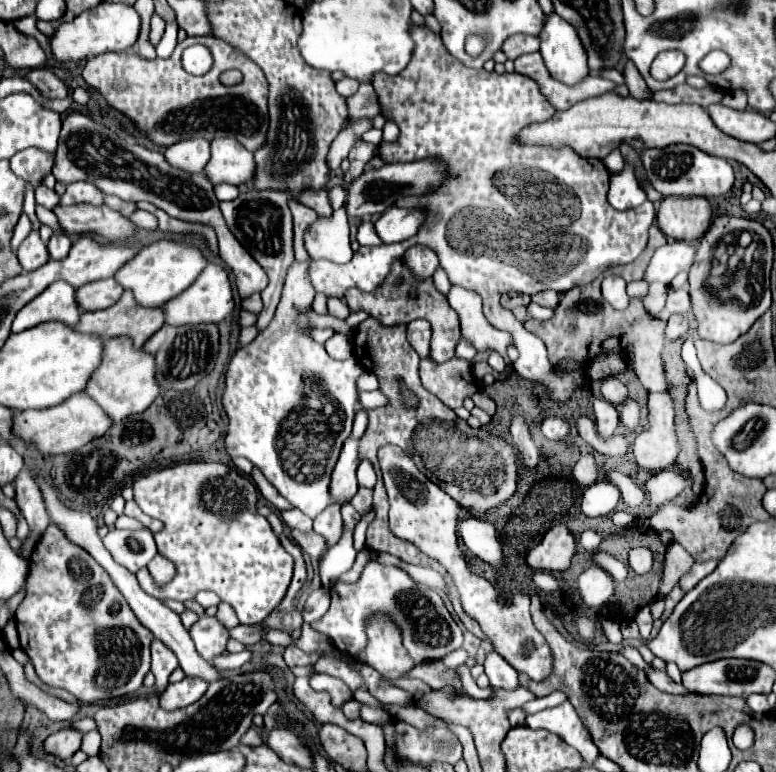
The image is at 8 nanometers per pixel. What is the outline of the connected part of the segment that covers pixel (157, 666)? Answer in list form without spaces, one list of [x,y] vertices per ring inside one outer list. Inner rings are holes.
[[[154,639],[154,643],[152,643],[152,669],[150,671],[156,677],[156,683],[154,683],[154,693],[156,695],[160,695],[166,689],[168,677],[176,667],[178,667],[176,655],[164,643]]]

